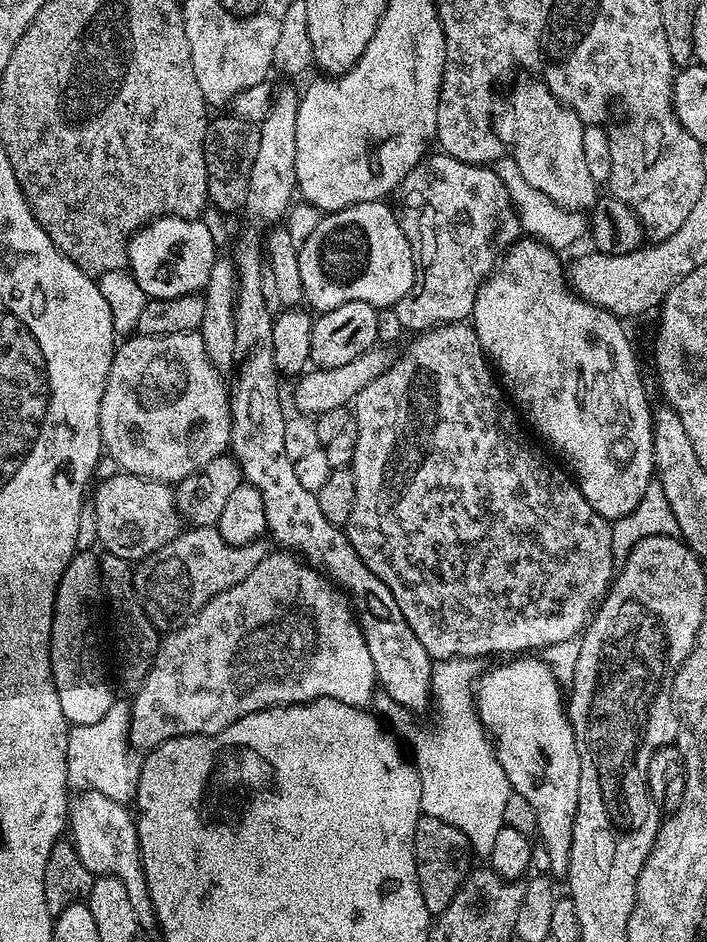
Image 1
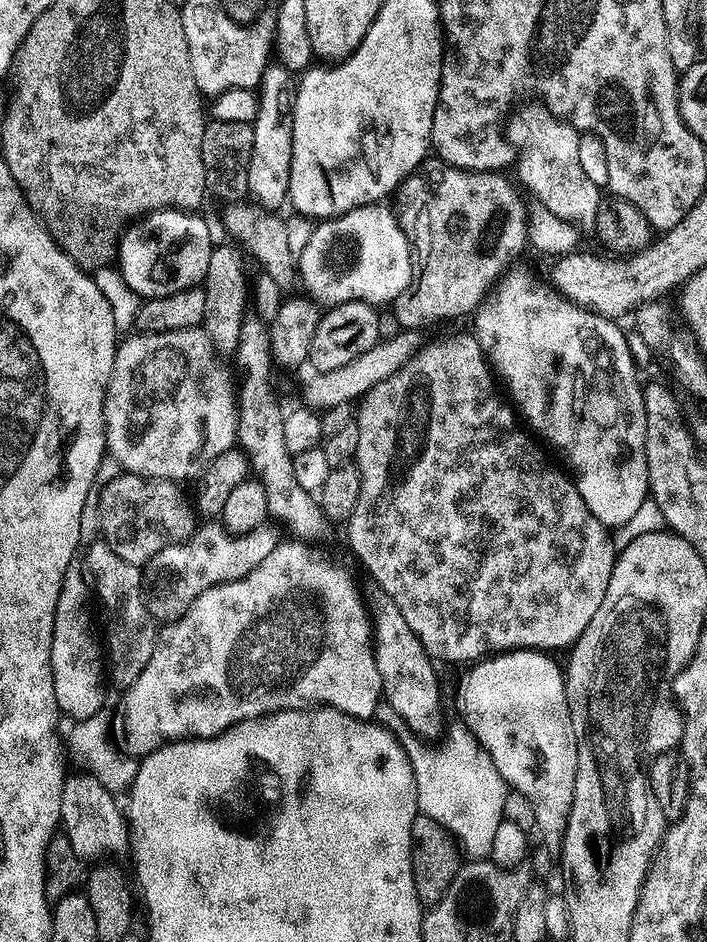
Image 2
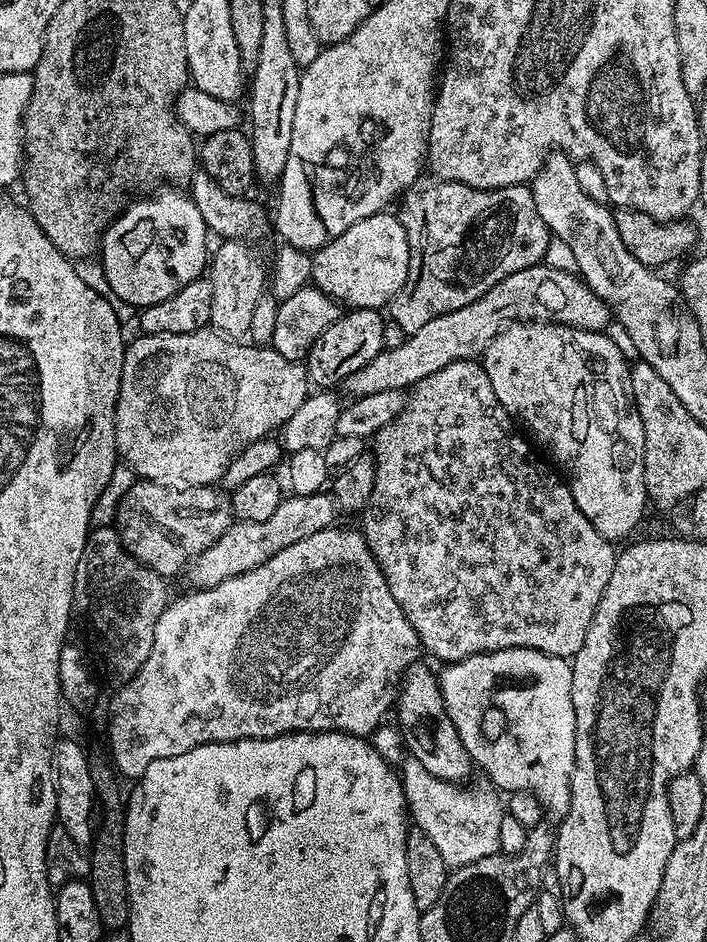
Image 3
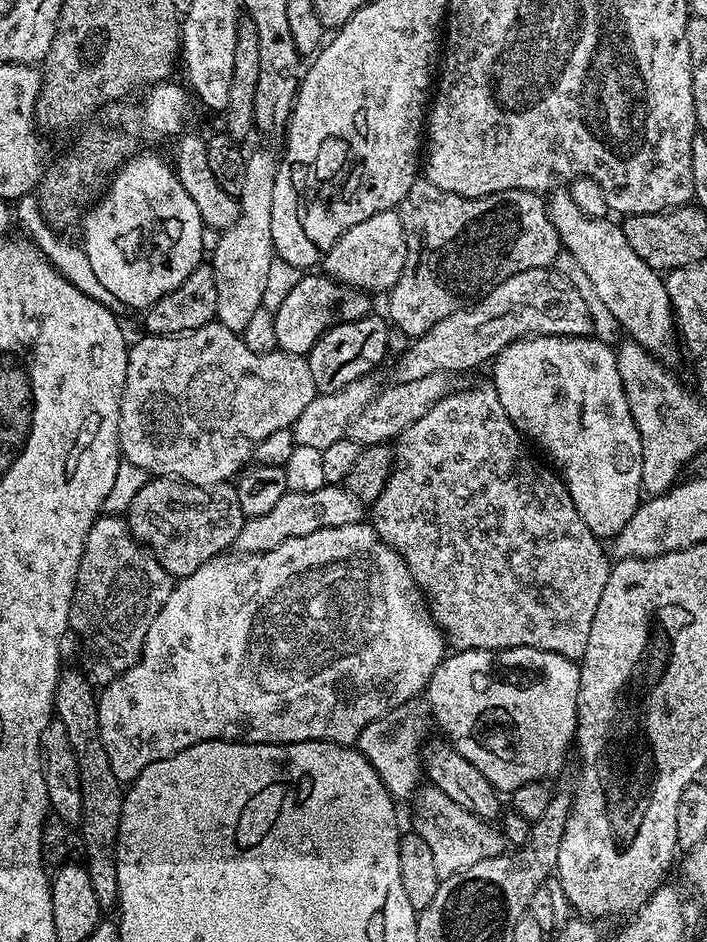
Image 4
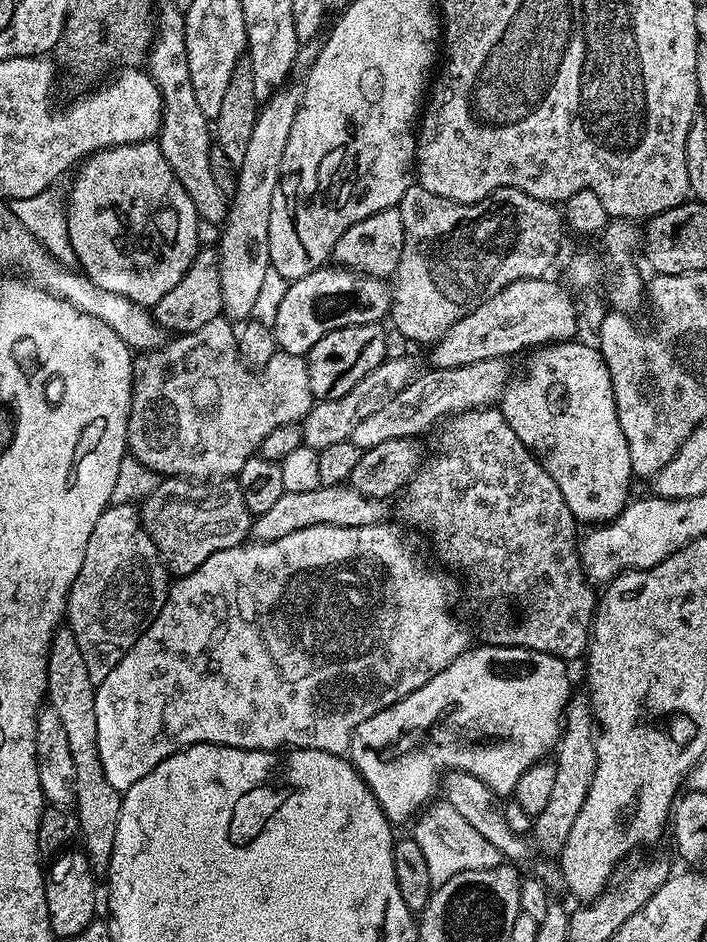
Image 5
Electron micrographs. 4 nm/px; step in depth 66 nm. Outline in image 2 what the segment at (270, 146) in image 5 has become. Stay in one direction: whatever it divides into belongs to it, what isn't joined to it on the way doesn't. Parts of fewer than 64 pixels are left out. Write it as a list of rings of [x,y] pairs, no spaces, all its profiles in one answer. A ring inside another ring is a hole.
[[[217,243],[213,247],[210,266],[206,266],[202,285],[206,294],[206,314],[202,327],[208,331],[209,338],[222,354],[235,353],[242,324],[250,312],[250,275],[244,265],[246,256],[239,247],[228,244]]]

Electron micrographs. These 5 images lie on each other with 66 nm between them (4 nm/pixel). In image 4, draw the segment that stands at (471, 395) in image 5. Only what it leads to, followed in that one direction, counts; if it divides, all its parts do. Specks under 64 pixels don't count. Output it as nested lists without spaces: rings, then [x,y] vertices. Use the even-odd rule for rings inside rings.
[[[445,373],[430,374],[426,378],[418,378],[414,382],[396,382],[393,388],[381,387],[374,399],[366,405],[350,422],[347,439],[354,443],[367,446],[369,444],[388,444],[400,436],[406,426],[414,426],[434,402],[438,402],[448,395],[450,385],[449,377]]]

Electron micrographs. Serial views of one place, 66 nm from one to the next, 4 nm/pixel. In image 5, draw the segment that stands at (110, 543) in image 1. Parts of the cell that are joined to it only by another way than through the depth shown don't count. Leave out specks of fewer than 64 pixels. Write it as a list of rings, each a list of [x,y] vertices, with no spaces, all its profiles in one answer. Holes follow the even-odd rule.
[[[164,478],[160,485],[139,505],[140,521],[158,546],[160,559],[169,573],[189,576],[210,554],[237,548],[249,539],[254,513],[242,498],[240,481],[220,478],[215,482],[193,482],[188,478]]]

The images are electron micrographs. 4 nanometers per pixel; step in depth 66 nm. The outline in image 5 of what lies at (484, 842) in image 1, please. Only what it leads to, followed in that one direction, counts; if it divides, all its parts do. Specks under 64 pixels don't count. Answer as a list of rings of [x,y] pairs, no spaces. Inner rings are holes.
[[[446,802],[436,803],[429,803],[423,809],[422,815],[415,821],[414,832],[414,839],[418,846],[422,846],[422,854],[426,857],[433,885],[445,884],[454,878],[454,874],[462,874],[466,870],[486,870],[502,862],[500,851],[486,842],[486,838],[482,838],[482,834],[478,834],[478,830],[474,830],[474,826],[470,826],[470,822],[466,822],[466,818],[454,810],[454,806]]]

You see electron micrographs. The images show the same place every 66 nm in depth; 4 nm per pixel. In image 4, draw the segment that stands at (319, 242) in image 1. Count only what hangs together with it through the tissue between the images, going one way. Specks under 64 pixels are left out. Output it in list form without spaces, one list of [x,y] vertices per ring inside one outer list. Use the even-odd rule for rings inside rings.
[[[389,210],[366,218],[366,222],[358,222],[358,226],[350,226],[350,230],[346,230],[346,234],[342,234],[324,255],[322,272],[339,284],[360,288],[369,294],[384,294],[398,282],[405,262],[406,238],[400,214]]]

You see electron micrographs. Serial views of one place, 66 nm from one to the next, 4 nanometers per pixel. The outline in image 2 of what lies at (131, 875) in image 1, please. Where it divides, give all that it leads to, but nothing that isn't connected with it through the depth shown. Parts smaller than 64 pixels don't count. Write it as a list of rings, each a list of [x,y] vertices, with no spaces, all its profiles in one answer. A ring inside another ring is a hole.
[[[76,770],[76,773],[65,775],[62,786],[62,814],[60,823],[62,834],[70,838],[70,846],[74,846],[78,858],[85,862],[95,861],[107,848],[129,847],[128,822],[125,813],[116,805],[110,789],[97,776],[89,772]]]

